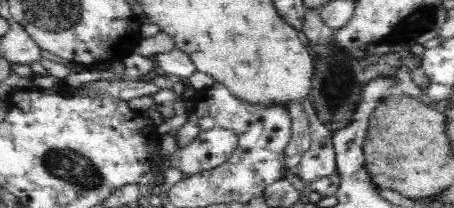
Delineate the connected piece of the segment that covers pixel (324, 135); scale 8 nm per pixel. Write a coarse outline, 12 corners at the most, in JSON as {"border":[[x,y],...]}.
{"border":[[309,99],[311,147],[298,177],[307,185],[337,172],[333,131],[318,120]]}

